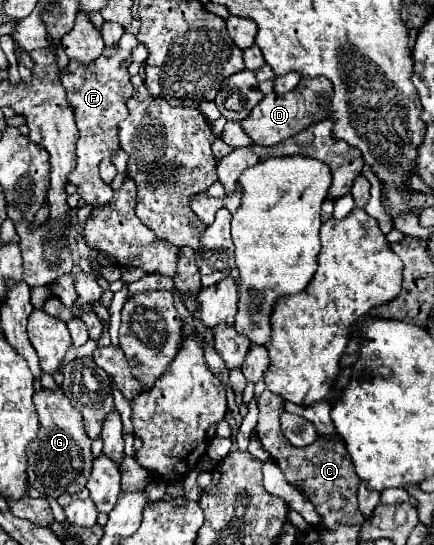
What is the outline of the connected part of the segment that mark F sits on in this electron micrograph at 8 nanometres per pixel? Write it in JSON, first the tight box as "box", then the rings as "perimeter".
{"box":[61,31,139,207],"perimeter":[[[125,31],[117,47],[105,49],[103,55],[95,59],[95,63],[91,63],[91,67],[79,67],[79,63],[71,61],[69,67],[61,73],[61,83],[67,91],[67,99],[73,107],[75,123],[79,129],[79,143],[75,151],[77,167],[71,173],[69,181],[77,185],[77,193],[89,207],[105,207],[113,197],[113,189],[99,179],[99,163],[119,149],[119,123],[127,117],[127,101],[133,95],[133,85],[127,73],[127,67],[131,63],[129,55],[137,43],[139,41],[135,39],[135,35]]]}

